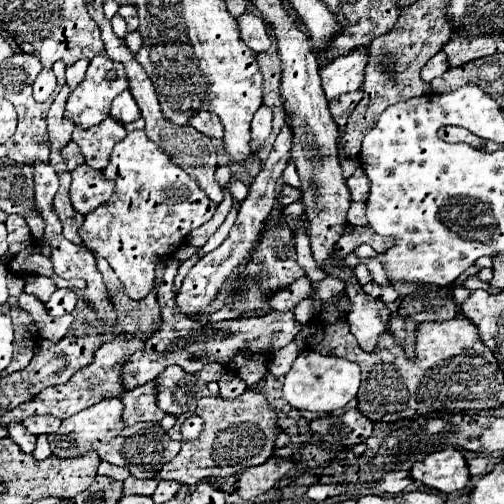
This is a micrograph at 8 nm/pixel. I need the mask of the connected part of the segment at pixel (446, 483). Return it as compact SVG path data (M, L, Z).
M446 448L440 452L428 454L424 460L412 466L410 474L414 480L422 482L424 486L440 490L444 494L462 490L470 480L468 464L462 452L456 448Z

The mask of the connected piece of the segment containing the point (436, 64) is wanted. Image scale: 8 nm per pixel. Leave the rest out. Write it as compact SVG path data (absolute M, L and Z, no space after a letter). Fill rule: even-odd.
M438 52L434 58L428 60L428 64L422 68L420 76L422 76L424 82L432 82L434 78L442 76L448 68L450 68L450 64L448 64L448 56L446 56L444 52Z

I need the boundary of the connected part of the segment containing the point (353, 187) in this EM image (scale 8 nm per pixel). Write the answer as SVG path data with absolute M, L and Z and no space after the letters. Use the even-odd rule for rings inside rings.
M356 170L348 180L346 180L350 192L352 192L352 200L366 200L368 190L370 190L370 182L364 176L364 170Z

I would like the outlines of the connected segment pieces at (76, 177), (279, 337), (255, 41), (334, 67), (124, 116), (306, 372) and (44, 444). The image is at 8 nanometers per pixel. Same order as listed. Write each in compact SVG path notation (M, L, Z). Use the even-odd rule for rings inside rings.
M88 164L76 166L72 170L70 184L70 200L76 212L90 214L98 206L102 206L114 192L114 180L108 180L102 170L94 170Z
M168 260L166 270L164 270L164 278L162 284L158 286L158 304L160 304L160 312L162 318L168 320L182 320L182 330L176 326L168 326L162 328L160 332L156 332L150 340L148 340L148 350L142 352L134 352L132 360L128 360L122 366L122 386L124 390L132 390L136 386L142 386L150 380L154 380L156 376L162 374L164 368L176 364L180 368L186 366L188 362L188 370L190 374L200 372L206 364L210 362L220 362L224 368L228 368L230 372L238 372L238 366L234 362L234 356L238 354L238 350L248 352L248 354L274 354L280 348L284 348L286 344L290 344L294 340L294 336L300 332L300 322L296 320L296 316L292 312L268 312L264 316L254 316L254 318L238 318L238 320L222 320L222 322L212 322L210 324L202 324L198 320L192 320L188 316L178 316L174 312L174 292L172 292L172 280L178 272L178 262Z
M246 12L246 14L238 16L236 22L238 22L238 30L240 30L240 36L242 36L244 44L250 50L264 52L270 46L270 36L268 36L266 24L260 16L256 16L252 12Z
M360 46L354 50L358 50L358 52L338 56L320 68L322 88L324 88L328 100L336 100L338 96L354 92L360 88L362 70L366 66L366 56L370 52L368 52L368 46ZM362 52L366 56L362 56Z
M126 90L126 92L122 92L122 94L118 94L118 96L114 98L110 116L114 116L114 118L116 118L118 122L122 122L122 124L128 124L128 122L134 122L134 120L140 118L140 108L138 108L138 104L134 102L130 90Z
M302 350L300 356L294 360L290 372L284 376L282 390L284 390L284 400L290 406L298 410L330 414L342 408L346 402L350 402L358 394L358 386L360 386L358 364L336 356L322 356L314 350Z
M42 434L37 437L36 447L32 455L37 460L44 460L52 454L47 435Z

